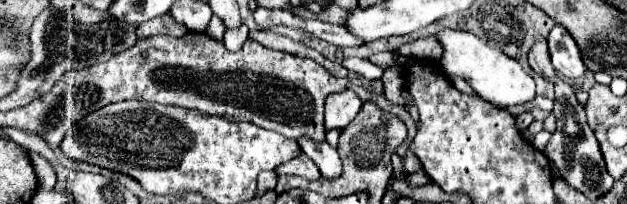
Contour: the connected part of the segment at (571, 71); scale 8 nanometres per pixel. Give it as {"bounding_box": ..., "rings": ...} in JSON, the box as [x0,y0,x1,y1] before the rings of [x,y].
{"bounding_box":[549,25,587,79],"rings":[[[555,25],[549,33],[549,53],[553,67],[559,75],[573,79],[573,77],[581,77],[587,71],[575,39],[561,25]]]}

